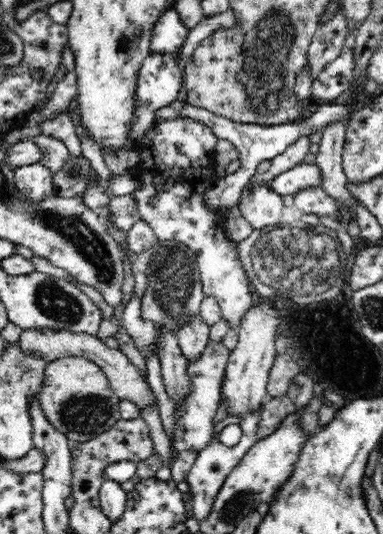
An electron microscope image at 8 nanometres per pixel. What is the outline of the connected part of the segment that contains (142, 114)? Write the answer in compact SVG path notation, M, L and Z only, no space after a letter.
M151 54L144 60L142 67L139 68L137 76L137 111L135 116L136 124L131 128L129 134L129 142L132 143L136 140L140 141L146 137L148 130L154 125L155 117L154 112L164 108L164 106L170 106L174 101L178 100L179 97L183 96L183 69L181 62L174 59L172 54Z

